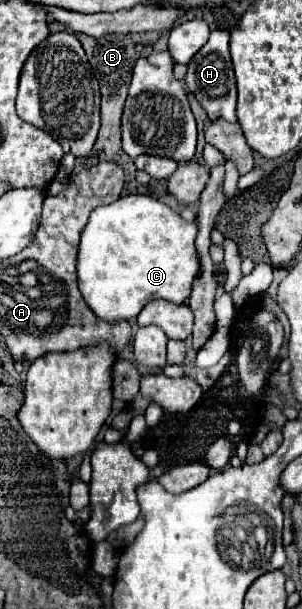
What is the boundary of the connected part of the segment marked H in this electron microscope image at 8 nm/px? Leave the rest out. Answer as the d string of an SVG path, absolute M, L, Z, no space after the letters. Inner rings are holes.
M212 30L208 42L188 62L188 72L184 76L186 90L196 96L212 122L216 122L220 116L226 122L236 122L236 78L228 52L228 38L230 36L226 30Z

